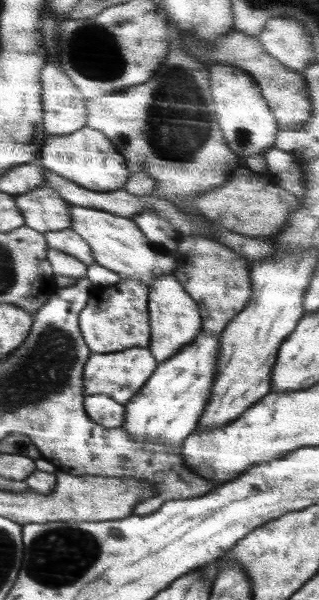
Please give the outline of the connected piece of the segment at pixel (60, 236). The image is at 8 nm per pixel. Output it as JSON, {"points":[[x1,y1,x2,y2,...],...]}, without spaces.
{"points":[[72,228,62,231,46,232,49,248,55,248,66,252,71,256,83,261,87,266,95,263,94,253,91,252,89,242]]}

